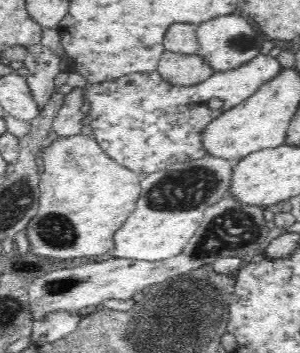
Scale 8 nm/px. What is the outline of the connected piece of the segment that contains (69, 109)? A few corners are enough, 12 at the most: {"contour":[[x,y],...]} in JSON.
{"contour":[[74,88],[65,96],[53,124],[53,134],[81,133],[85,91]]}

